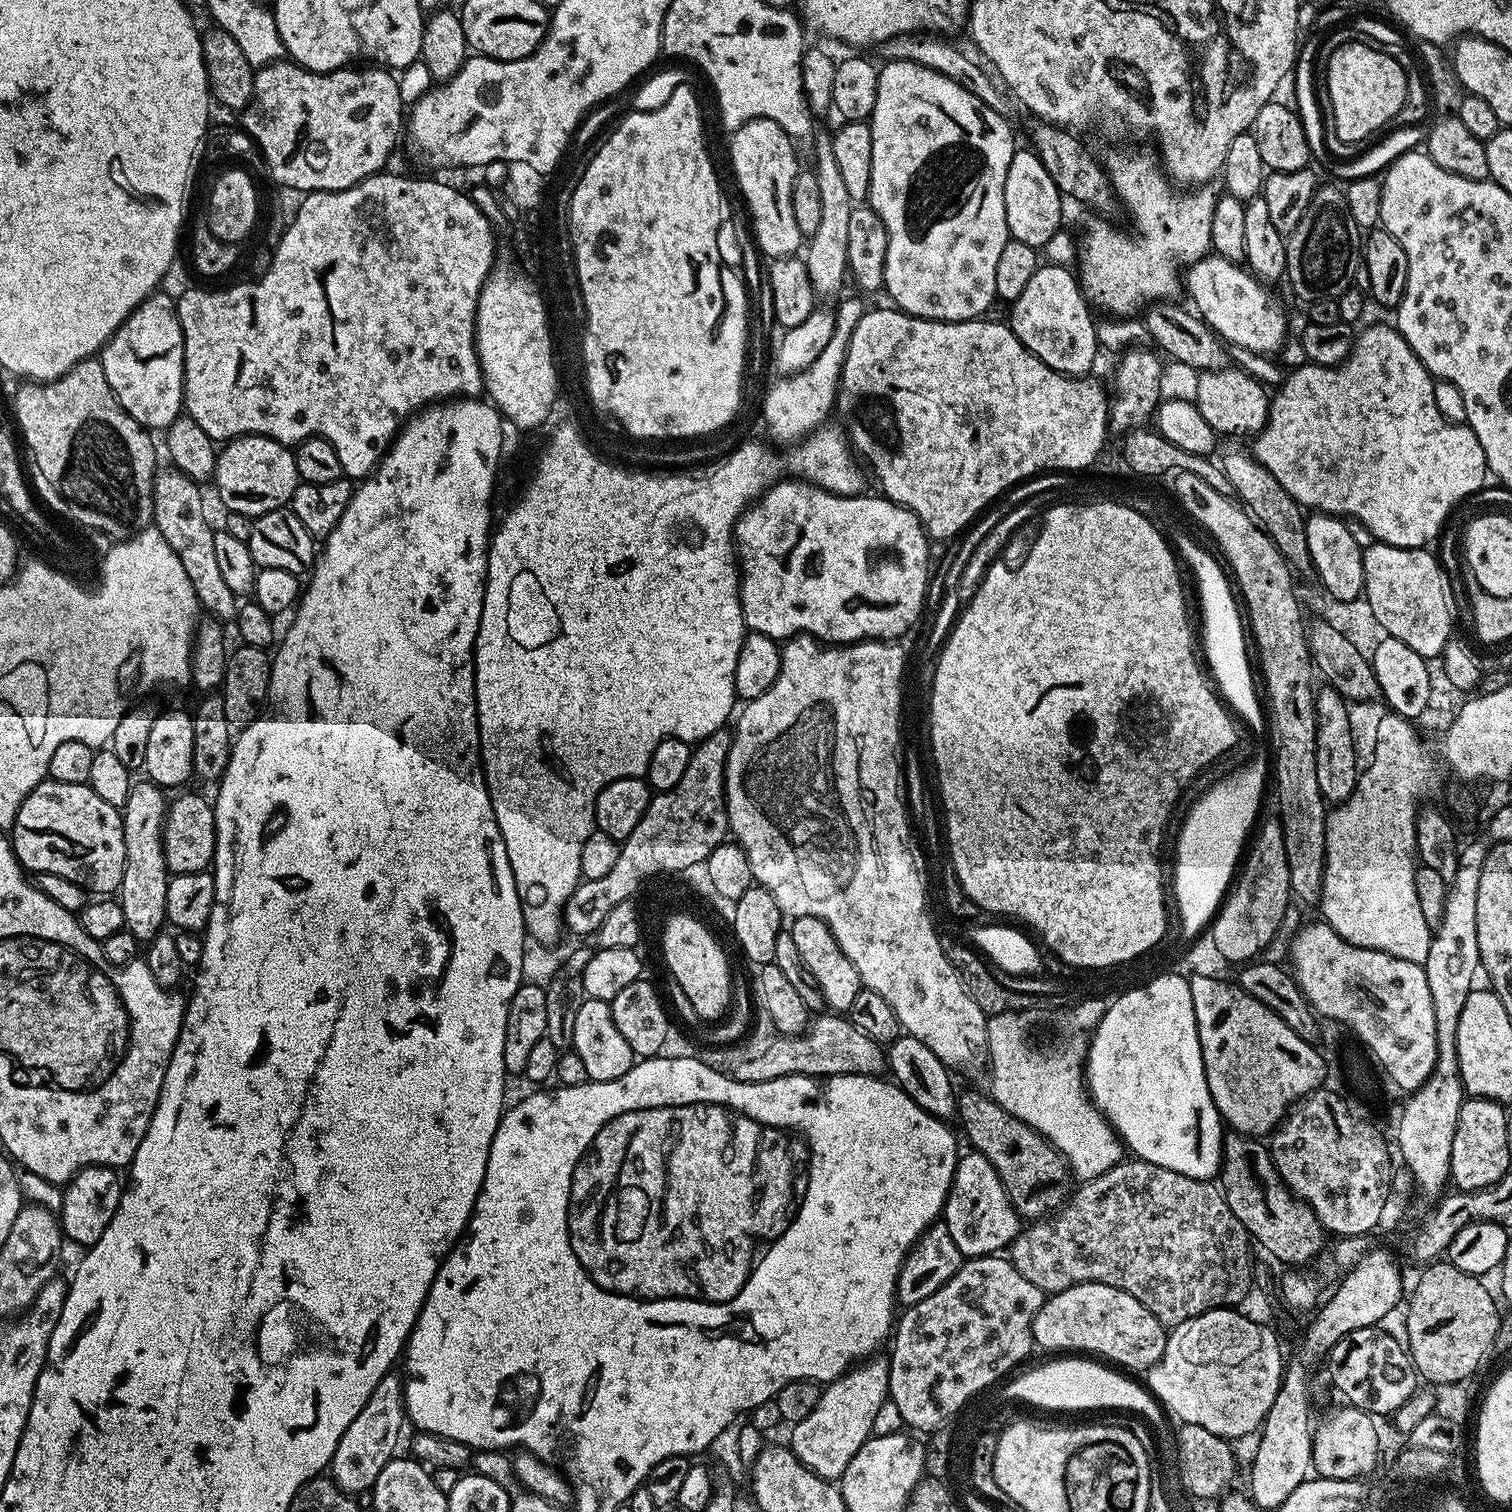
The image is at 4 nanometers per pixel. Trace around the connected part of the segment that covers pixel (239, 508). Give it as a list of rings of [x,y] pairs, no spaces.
[[[237,436],[227,441],[216,453],[214,477],[214,484],[221,488],[220,500],[225,509],[255,518],[285,507],[302,482],[295,456],[289,445],[271,440],[269,436]]]

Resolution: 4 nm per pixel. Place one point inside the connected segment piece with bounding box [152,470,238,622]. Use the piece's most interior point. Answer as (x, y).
(178, 513)

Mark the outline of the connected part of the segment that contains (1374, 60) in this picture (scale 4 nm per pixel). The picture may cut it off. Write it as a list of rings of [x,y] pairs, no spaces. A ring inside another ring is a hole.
[[[1357,42],[1353,44],[1346,44],[1338,47],[1334,54],[1331,54],[1329,58],[1326,59],[1326,66],[1328,66],[1328,104],[1332,107],[1332,122],[1330,118],[1330,124],[1336,127],[1336,136],[1344,144],[1356,144],[1359,140],[1364,140],[1367,136],[1372,136],[1375,134],[1379,128],[1384,128],[1389,123],[1390,125],[1395,121],[1398,110],[1402,110],[1404,105],[1404,99],[1406,98],[1406,74],[1404,73],[1405,65],[1397,57],[1392,56],[1387,50],[1381,50],[1379,47],[1373,46],[1371,43],[1367,42]]]

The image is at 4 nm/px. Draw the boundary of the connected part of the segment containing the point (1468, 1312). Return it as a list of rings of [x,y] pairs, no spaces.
[[[1433,1262],[1421,1272],[1412,1297],[1411,1292],[1407,1297],[1408,1317],[1404,1320],[1413,1367],[1432,1386],[1475,1377],[1488,1351],[1493,1351],[1500,1329],[1502,1312],[1496,1309],[1497,1297],[1488,1293],[1481,1277],[1466,1274],[1450,1262]]]

